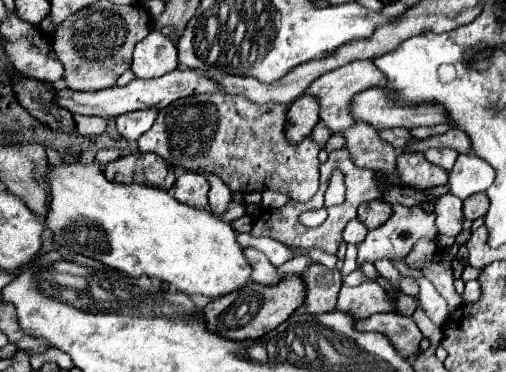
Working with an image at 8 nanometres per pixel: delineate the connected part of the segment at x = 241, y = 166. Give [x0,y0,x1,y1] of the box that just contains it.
[139,94,319,202]

